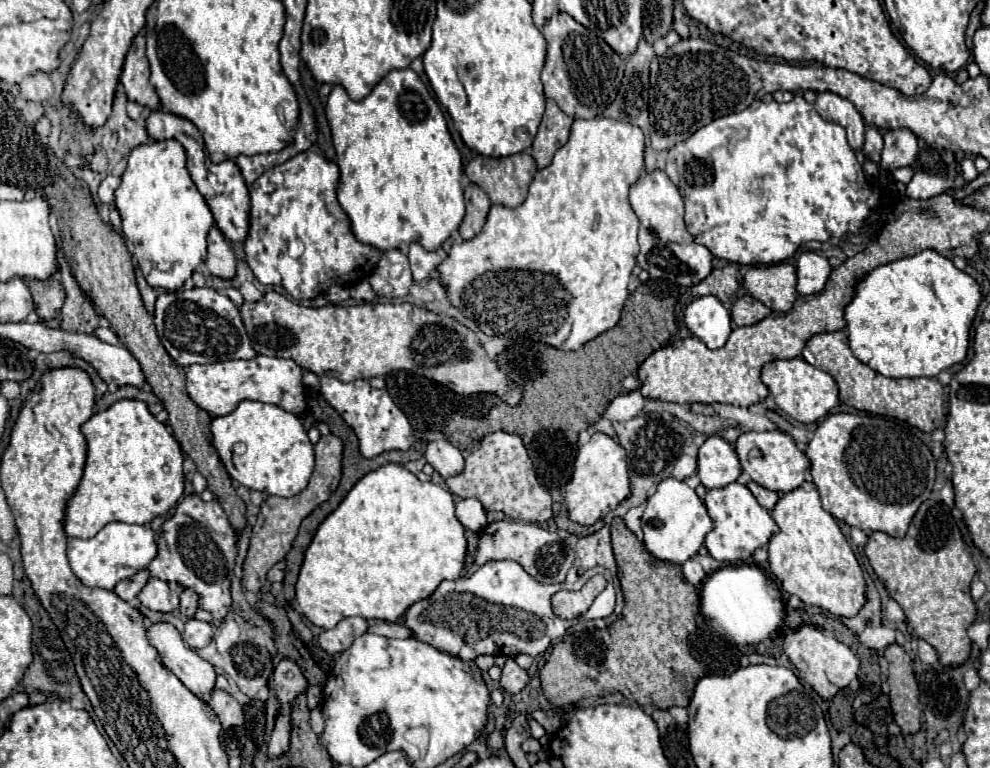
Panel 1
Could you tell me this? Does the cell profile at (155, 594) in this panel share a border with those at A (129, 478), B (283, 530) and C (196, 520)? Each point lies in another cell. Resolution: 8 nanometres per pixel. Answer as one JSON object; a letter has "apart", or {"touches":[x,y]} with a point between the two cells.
{"A":"apart","B":"apart","C":{"touches":[158,578]}}

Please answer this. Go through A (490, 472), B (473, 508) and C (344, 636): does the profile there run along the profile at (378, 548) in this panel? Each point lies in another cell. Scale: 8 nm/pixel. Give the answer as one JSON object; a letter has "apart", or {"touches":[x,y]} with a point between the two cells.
{"A":{"touches":[450,492]},"B":{"touches":[456,516]},"C":{"touches":[345,618]}}

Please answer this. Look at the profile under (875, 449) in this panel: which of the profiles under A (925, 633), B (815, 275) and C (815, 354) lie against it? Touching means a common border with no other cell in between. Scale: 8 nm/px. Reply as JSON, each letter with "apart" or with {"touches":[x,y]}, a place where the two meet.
{"A":{"touches":[908,525]},"B":"apart","C":{"touches":[882,415]}}

